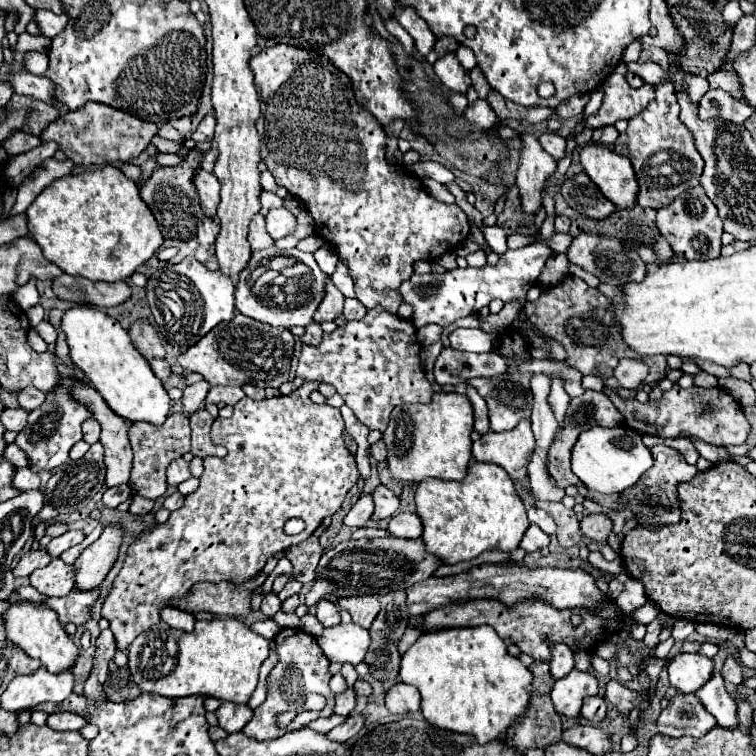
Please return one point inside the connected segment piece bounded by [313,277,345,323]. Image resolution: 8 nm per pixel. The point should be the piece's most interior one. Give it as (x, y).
(332, 305)

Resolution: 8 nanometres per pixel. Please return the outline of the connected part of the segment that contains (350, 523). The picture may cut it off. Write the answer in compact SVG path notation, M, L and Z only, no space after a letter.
M361 495L359 501L351 507L351 511L345 515L343 523L345 523L347 527L355 527L355 529L365 527L365 523L367 523L367 521L371 519L371 515L373 515L373 507L375 507L375 503L373 503L371 495Z

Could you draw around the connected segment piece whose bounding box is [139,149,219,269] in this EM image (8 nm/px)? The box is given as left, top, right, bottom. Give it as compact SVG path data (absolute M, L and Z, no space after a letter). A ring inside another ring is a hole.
M191 149L183 155L183 163L175 167L159 167L153 175L141 185L139 195L155 215L161 235L165 239L163 247L177 247L179 257L195 257L207 269L219 269L215 259L215 239L219 233L219 225L207 217L199 205L199 195L193 185L193 177L197 169L201 169L203 153L199 149Z

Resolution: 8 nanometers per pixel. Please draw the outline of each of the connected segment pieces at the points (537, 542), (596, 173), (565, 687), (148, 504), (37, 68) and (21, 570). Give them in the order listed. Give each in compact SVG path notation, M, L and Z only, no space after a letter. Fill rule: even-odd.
M531 525L531 527L525 531L525 535L523 535L521 543L519 543L519 547L523 547L527 553L529 553L529 551L543 549L543 547L547 547L547 545L549 545L549 535L543 533L537 525Z
M587 145L581 149L581 165L617 209L631 209L637 203L639 183L627 157L603 145Z
M573 669L565 679L555 681L551 699L559 715L567 719L577 719L583 699L597 695L597 679L591 673L581 673Z
M133 495L133 503L129 507L129 513L133 513L133 515L147 515L147 513L153 511L153 507L155 507L155 501Z
M27 51L25 53L25 69L35 73L35 75L41 75L47 71L47 55L45 53L39 53L39 51Z
M39 547L37 551L29 551L21 557L21 561L17 563L17 567L13 569L13 575L15 577L29 577L33 569L39 569L39 567L45 567L51 563L51 555L47 553L45 547Z

